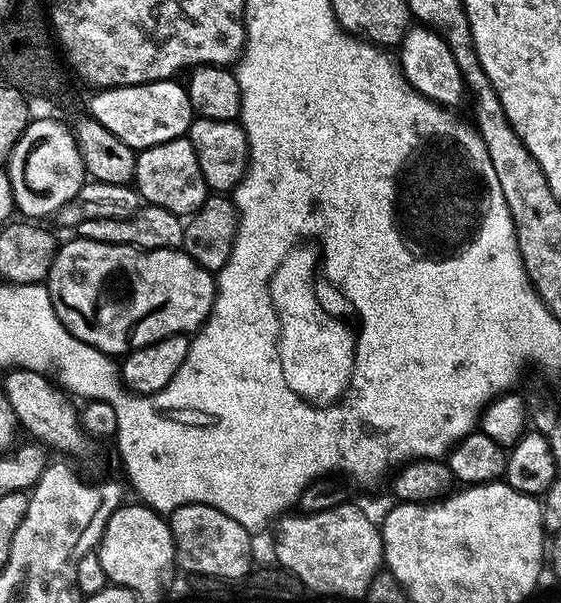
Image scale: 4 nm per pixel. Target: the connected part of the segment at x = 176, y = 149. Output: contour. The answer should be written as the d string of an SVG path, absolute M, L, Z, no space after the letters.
M188 137L167 140L167 144L155 144L140 151L137 154L132 185L148 205L167 208L167 212L182 216L195 213L211 193L199 168L195 148L189 143Z

